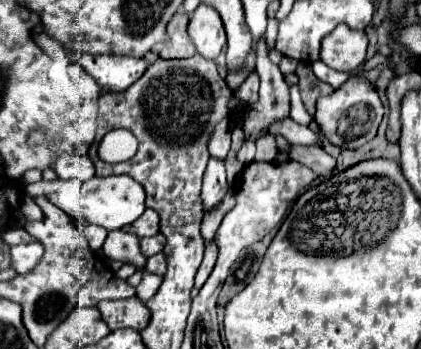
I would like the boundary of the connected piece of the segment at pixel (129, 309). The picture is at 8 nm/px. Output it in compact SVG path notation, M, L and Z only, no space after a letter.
M137 296L129 300L113 300L113 302L105 300L105 302L99 302L97 308L111 330L133 328L141 332L151 318L151 310Z

